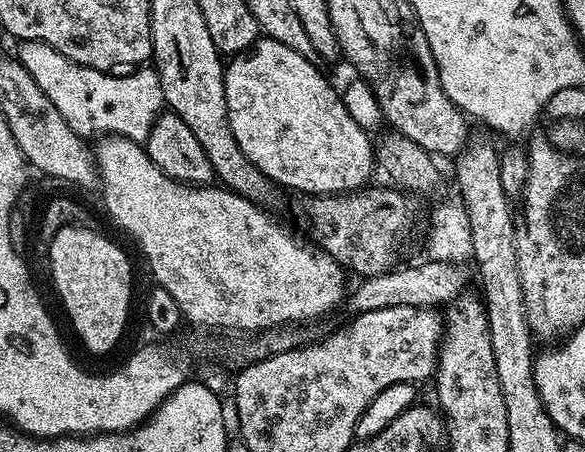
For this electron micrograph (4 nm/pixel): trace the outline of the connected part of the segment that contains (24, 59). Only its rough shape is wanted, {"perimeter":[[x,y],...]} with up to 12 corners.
{"perimeter":[[49,42],[16,60],[74,123],[148,139],[156,69],[96,70]]}

